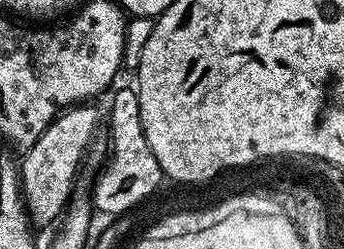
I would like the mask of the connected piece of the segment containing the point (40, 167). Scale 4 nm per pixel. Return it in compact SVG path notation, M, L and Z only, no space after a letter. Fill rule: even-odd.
M76 105L59 112L51 124L33 141L33 145L22 152L19 176L23 190L23 204L27 206L27 215L36 228L47 227L66 211L73 198L75 177L79 166L85 163L85 156L96 138L95 126L99 115L91 105ZM55 219L55 220L54 220Z

